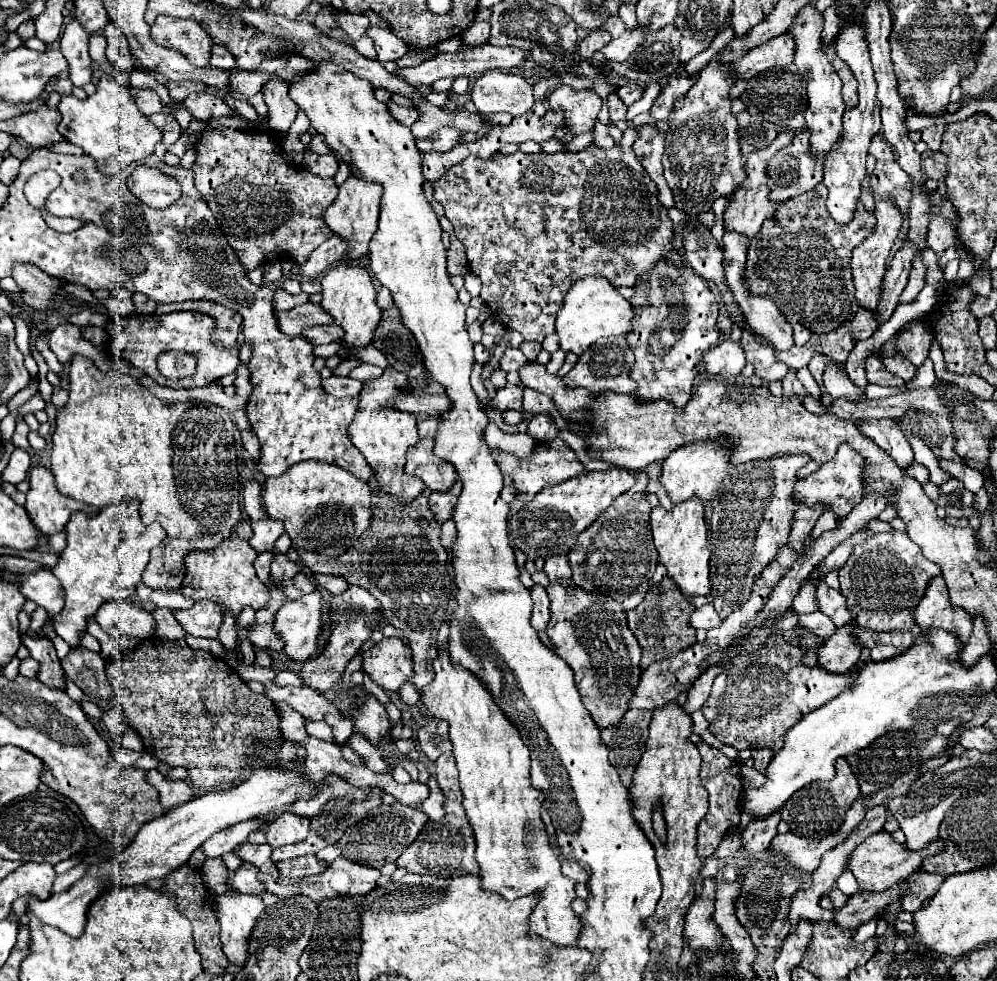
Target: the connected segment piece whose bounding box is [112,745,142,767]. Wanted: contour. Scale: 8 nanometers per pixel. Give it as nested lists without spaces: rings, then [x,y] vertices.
[[[118,745],[116,749],[112,749],[112,755],[114,755],[114,759],[120,763],[120,765],[132,765],[142,753],[136,753],[136,751],[130,751],[130,749],[126,749],[126,747],[122,747],[122,745]]]

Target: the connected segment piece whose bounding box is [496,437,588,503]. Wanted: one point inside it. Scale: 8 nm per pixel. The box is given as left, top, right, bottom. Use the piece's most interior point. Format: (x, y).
(554, 462)

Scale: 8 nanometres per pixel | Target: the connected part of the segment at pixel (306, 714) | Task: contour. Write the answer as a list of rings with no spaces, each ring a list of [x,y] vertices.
[[[274,681],[264,683],[264,695],[274,703],[286,703],[308,721],[326,721],[334,731],[334,743],[344,745],[352,735],[352,721],[344,717],[332,701],[310,687],[278,687]]]

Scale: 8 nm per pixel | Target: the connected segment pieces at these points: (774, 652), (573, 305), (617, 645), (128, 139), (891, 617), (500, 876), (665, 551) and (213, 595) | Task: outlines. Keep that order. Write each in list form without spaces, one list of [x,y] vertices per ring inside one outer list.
[[[780,633],[768,635],[760,653],[738,655],[724,671],[714,679],[710,697],[702,707],[708,719],[708,731],[724,745],[736,749],[766,747],[778,752],[784,743],[786,731],[798,723],[806,713],[822,707],[830,699],[838,697],[842,689],[852,683],[856,673],[832,675],[820,667],[806,667],[802,663],[804,651],[792,647]]]
[[[584,277],[576,281],[566,293],[562,309],[556,315],[556,335],[560,337],[560,349],[580,357],[600,337],[628,335],[632,331],[632,319],[632,305],[628,305],[628,301],[608,281],[604,281],[604,277]]]
[[[558,583],[548,585],[550,623],[548,637],[554,641],[554,651],[572,667],[576,689],[584,707],[600,729],[616,725],[628,711],[628,701],[640,679],[640,645],[626,625],[626,613],[620,603],[602,593],[584,593],[582,589],[566,589]]]
[[[104,75],[96,85],[96,93],[86,101],[76,99],[74,95],[62,97],[58,111],[62,113],[58,131],[70,143],[84,149],[84,153],[96,161],[96,169],[102,175],[120,175],[120,171],[124,171],[130,163],[138,163],[152,155],[154,145],[162,139],[162,133],[138,111],[130,91],[118,85],[112,75]]]
[[[893,531],[872,535],[866,543],[856,545],[844,567],[838,571],[840,577],[840,593],[846,597],[846,607],[852,613],[858,627],[870,631],[908,631],[914,627],[912,611],[924,597],[928,583],[940,575],[940,567],[932,561],[926,561],[918,549],[918,545],[910,540],[905,531]]]
[[[444,651],[434,661],[434,681],[422,689],[424,705],[432,711],[434,719],[446,721],[450,727],[450,741],[454,747],[456,765],[460,771],[460,789],[462,789],[462,807],[472,825],[476,837],[476,861],[480,865],[482,887],[486,891],[496,891],[504,899],[518,899],[524,895],[538,895],[538,905],[532,911],[528,933],[538,933],[540,937],[552,941],[556,947],[578,945],[582,923],[580,917],[572,909],[572,901],[576,899],[574,881],[562,875],[560,861],[556,851],[550,845],[548,833],[542,821],[542,801],[544,793],[530,785],[530,753],[528,747],[522,745],[520,735],[516,733],[516,725],[506,721],[504,713],[496,709],[496,703],[488,695],[488,689],[474,677],[468,669],[460,665],[452,665],[448,659],[448,651]]]
[[[700,499],[684,501],[680,505],[674,505],[672,511],[668,513],[660,505],[652,509],[650,515],[650,527],[652,527],[652,537],[654,545],[658,551],[658,563],[662,563],[668,571],[668,577],[674,579],[676,587],[686,595],[686,597],[696,597],[696,595],[708,595],[710,593],[710,579],[708,579],[708,531],[704,523],[704,505]]]
[[[244,519],[240,525],[236,525],[236,533],[232,533],[228,541],[222,541],[220,547],[216,547],[216,551],[188,553],[186,579],[180,593],[190,597],[194,603],[202,599],[214,599],[216,603],[222,605],[224,611],[230,611],[232,617],[238,617],[244,607],[262,609],[270,601],[270,587],[256,577],[252,563],[258,553],[248,545],[250,537],[252,537],[250,519]]]

